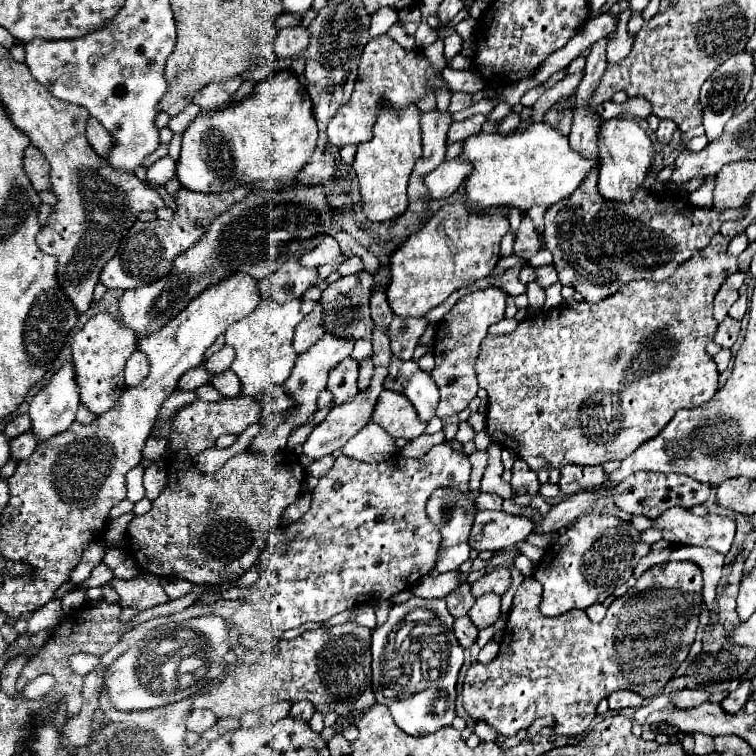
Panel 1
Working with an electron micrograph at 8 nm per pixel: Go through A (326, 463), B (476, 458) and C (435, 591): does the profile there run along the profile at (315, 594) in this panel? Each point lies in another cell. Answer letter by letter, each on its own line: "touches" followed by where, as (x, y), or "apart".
A: touches (330, 469)
B: touches (470, 472)
C: touches (418, 580)

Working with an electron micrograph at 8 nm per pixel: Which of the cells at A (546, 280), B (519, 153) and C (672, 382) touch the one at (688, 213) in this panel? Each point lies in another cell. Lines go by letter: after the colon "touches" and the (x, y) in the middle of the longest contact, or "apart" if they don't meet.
A: touches (556, 270)
B: touches (573, 191)
C: touches (651, 279)

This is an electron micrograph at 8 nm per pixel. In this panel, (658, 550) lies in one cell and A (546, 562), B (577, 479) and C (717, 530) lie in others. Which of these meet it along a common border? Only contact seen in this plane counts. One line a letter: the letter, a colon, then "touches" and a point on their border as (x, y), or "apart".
A: touches (640, 559)
B: apart
C: touches (668, 541)

